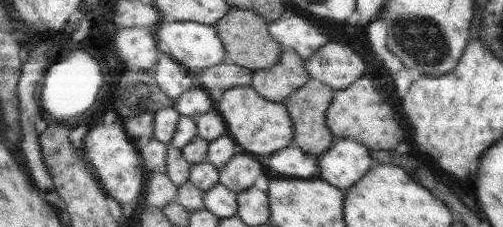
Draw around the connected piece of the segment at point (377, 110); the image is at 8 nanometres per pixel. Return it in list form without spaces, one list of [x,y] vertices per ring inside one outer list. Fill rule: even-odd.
[[[361,77],[345,89],[334,90],[326,111],[326,124],[337,139],[351,138],[371,150],[395,149],[398,143],[405,141],[405,129],[401,120],[397,119],[393,105],[387,103],[387,97],[377,90],[369,78]]]

